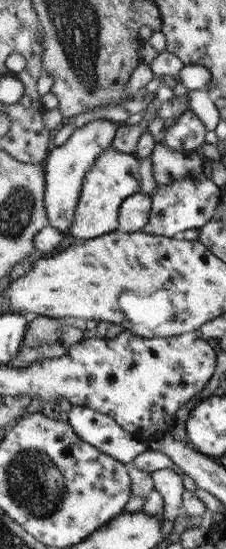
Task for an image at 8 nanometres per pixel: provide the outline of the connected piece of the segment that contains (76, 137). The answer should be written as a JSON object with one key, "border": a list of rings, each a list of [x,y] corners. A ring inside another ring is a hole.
{"border":[[[94,119],[74,129],[70,138],[63,145],[55,146],[45,161],[45,174],[48,179],[48,184],[45,185],[45,208],[50,225],[62,233],[67,235],[73,222],[85,175],[102,152],[112,147],[118,127],[119,123]]]}

